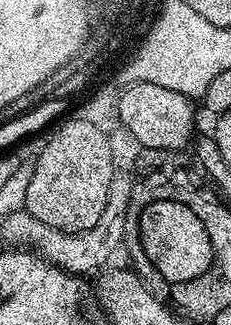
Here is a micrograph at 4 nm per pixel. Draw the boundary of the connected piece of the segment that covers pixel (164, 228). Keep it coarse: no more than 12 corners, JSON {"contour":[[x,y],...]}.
{"contour":[[156,202],[138,222],[140,248],[166,283],[214,260],[204,224],[180,202]]}

